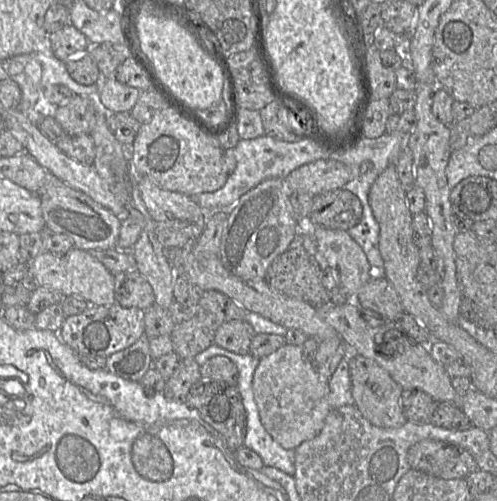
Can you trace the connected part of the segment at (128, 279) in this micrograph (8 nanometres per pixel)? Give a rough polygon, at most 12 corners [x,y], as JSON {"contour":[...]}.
{"contour":[[137,270],[114,275],[115,304],[145,310],[153,289]]}

